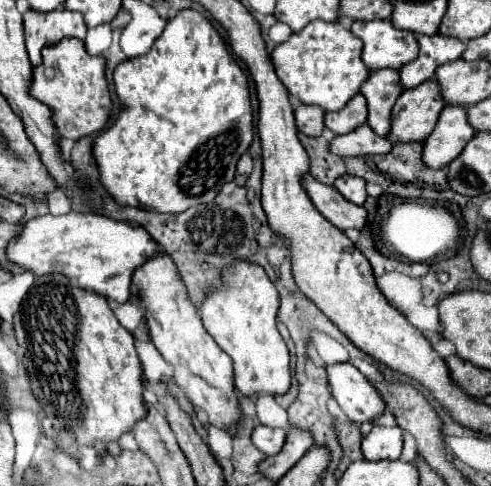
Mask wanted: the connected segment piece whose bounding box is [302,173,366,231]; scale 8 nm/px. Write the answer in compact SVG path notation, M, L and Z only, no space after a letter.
M310 173L304 175L302 187L308 193L310 201L314 203L314 207L340 231L346 231L346 229L360 231L364 227L366 209L342 199L342 195L338 195L338 191L334 187L320 183Z

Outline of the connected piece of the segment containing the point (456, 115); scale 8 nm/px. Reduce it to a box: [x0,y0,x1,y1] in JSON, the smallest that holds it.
[422,107,474,169]

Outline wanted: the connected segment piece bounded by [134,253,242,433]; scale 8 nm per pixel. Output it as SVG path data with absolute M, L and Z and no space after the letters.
M162 253L158 259L150 259L146 267L138 267L134 273L134 287L138 287L140 303L146 307L146 321L150 339L162 357L174 367L174 383L184 393L194 409L206 413L208 425L214 425L226 433L234 433L242 421L238 395L234 393L234 369L226 353L206 335L196 307L190 303L186 287L174 267L174 261Z

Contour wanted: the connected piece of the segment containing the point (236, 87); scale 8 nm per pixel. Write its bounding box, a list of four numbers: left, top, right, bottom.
[92,9,252,213]

